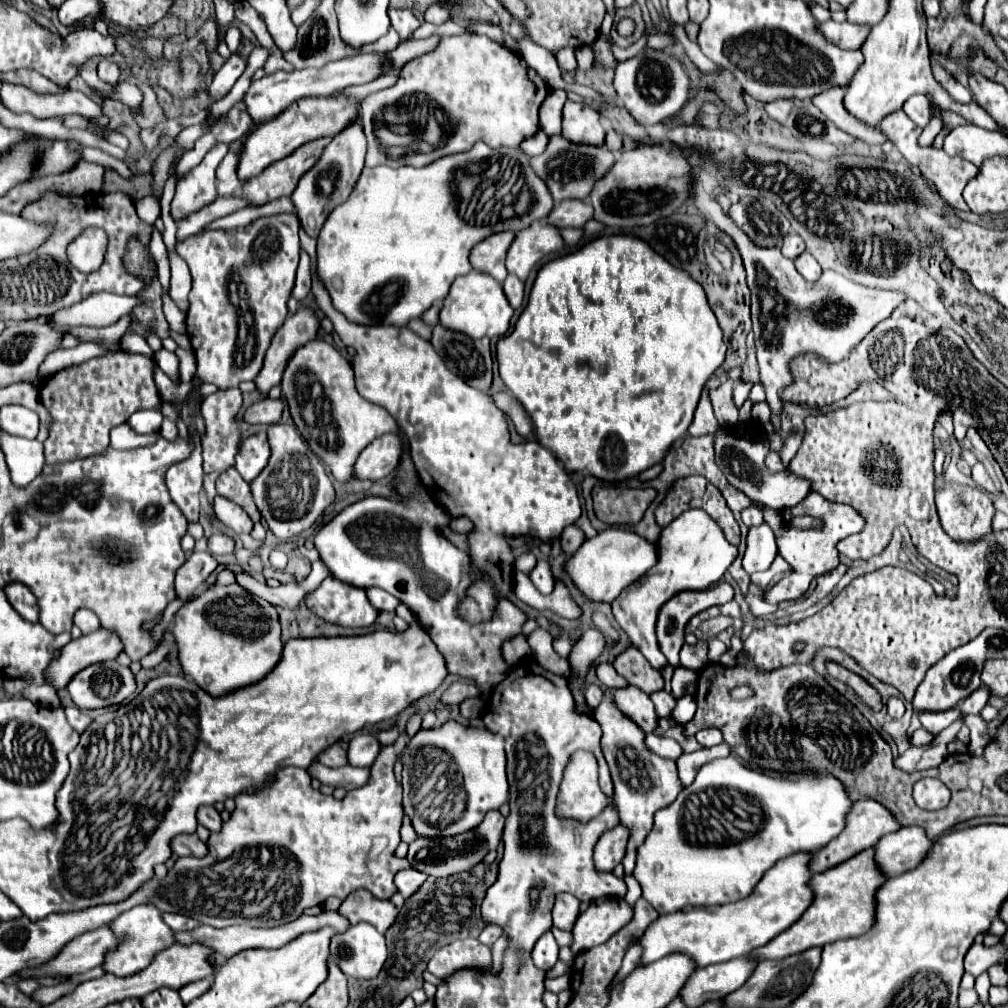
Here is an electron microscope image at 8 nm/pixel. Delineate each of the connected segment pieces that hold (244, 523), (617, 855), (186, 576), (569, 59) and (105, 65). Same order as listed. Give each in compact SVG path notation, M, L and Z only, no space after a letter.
M216 497L214 499L214 513L216 513L218 521L224 523L234 533L250 533L252 531L254 523L246 515L246 511L226 497Z
M622 823L608 829L598 839L598 843L594 847L594 863L596 863L596 867L600 871L612 871L624 859L628 839L630 839L630 829L622 827Z
M192 553L176 571L176 593L184 601L212 575L218 561L210 553Z
M560 49L556 53L556 59L558 59L558 65L572 71L576 69L576 59L574 59L574 49Z
M102 59L98 63L98 77L110 85L116 85L120 81L120 67L116 63L110 63L108 59Z

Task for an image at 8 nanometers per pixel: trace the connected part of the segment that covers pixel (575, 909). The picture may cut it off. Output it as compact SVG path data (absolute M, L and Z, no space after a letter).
M572 895L556 897L556 905L552 909L554 927L558 927L562 931L572 931L578 915L580 915L580 901L576 901Z

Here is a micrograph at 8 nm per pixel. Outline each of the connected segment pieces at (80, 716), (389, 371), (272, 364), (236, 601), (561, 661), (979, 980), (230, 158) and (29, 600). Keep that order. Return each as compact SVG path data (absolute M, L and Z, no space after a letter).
M66 707L66 717L68 717L68 723L78 731L78 733L84 733L86 727L92 723L90 715L86 715L82 709L78 707Z
M301 224L299 238L301 248L310 256L312 293L316 297L320 311L324 311L324 315L334 323L334 331L338 333L342 343L356 349L356 357L352 365L356 373L358 393L364 399L376 405L382 405L396 419L398 427L408 437L408 443L412 449L412 461L422 485L426 489L436 487L434 497L446 507L446 511L452 517L470 517L476 525L476 529L470 533L470 559L480 571L484 571L484 579L476 581L468 589L466 599L460 603L460 613L470 623L482 623L490 619L494 613L494 607L498 601L496 593L506 597L508 591L512 589L514 557L506 537L532 535L542 541L556 539L566 525L574 525L580 517L580 501L578 501L576 485L572 483L568 473L558 465L558 461L548 449L536 443L512 445L506 417L498 407L494 407L490 395L476 391L474 387L464 383L458 375L454 375L428 341L420 339L408 327L358 325L358 323L350 323L340 311L336 311L322 279L316 273L317 240L309 237Z
M300 305L294 315L286 317L284 325L272 337L272 343L266 351L264 367L256 377L258 391L268 393L270 387L280 385L288 359L292 359L292 355L300 349L300 345L316 339L318 329L320 329L320 321L312 307Z
M240 585L212 587L192 599L176 613L172 629L178 645L178 659L206 693L220 697L264 679L282 655L280 621L276 609L264 599L242 591Z
M539 628L527 637L532 657L545 669L568 677L570 666L566 658L558 655L552 647L552 637L546 630Z
M982 973L980 977L976 977L976 991L980 995L980 1003L988 1003L988 989L990 989L990 977L988 973Z
M244 137L236 139L230 145L228 155L218 165L218 169L216 169L216 191L218 191L218 197L234 195L238 191L238 187L242 187L242 181L236 175L236 163L238 163L238 157L240 157L242 149L244 149Z
M12 581L4 587L8 601L12 603L12 607L30 623L38 623L38 605L36 605L36 597L32 595L32 591L20 583L20 581Z

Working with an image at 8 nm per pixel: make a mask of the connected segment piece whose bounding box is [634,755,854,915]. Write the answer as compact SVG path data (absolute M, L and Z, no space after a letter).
M732 755L726 757L726 759L714 759L712 763L704 765L698 771L694 783L690 787L686 787L672 805L660 809L656 813L654 827L652 827L650 835L646 837L644 845L640 845L640 849L638 849L638 861L636 861L634 877L642 885L642 897L660 915L676 913L676 911L680 911L686 905L726 905L726 903L734 903L734 901L740 901L740 899L748 897L754 891L756 883L762 879L764 871L768 871L778 859L784 859L784 857L788 857L792 853L798 853L798 851L818 851L820 847L828 845L846 827L846 817L848 817L848 811L852 809L852 805L854 805L854 801L850 799L846 787L840 783L840 779L836 779L832 775L814 775L814 777L804 777L800 781L798 779L778 779L778 777L770 777L770 775L764 775L764 773L758 773L754 769L744 767Z

